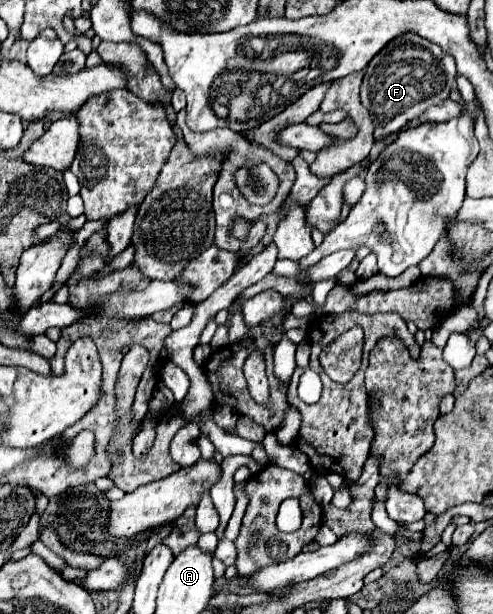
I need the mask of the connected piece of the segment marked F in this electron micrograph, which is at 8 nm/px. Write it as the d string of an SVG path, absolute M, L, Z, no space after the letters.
M403 33L389 41L369 61L361 85L361 101L371 111L375 125L375 141L391 137L423 111L445 101L455 87L455 77L455 59L417 33Z

